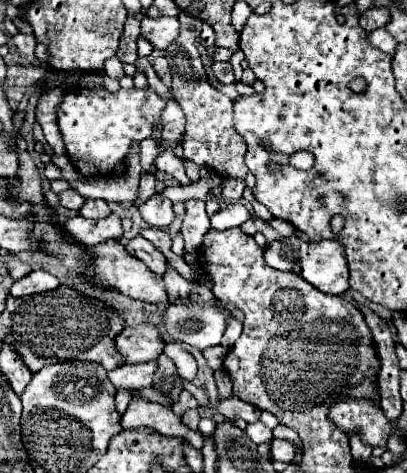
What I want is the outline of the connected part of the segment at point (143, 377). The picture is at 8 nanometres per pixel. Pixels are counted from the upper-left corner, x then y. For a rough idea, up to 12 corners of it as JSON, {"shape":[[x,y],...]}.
{"shape":[[157,361],[121,365],[109,371],[117,389],[153,385]]}

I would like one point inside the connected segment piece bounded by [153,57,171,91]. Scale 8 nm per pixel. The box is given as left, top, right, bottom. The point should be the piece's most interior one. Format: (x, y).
(161, 66)

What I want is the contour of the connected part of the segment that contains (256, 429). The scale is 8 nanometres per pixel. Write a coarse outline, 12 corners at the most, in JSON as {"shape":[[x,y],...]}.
{"shape":[[261,421],[247,425],[245,433],[253,443],[271,441],[271,429]]}

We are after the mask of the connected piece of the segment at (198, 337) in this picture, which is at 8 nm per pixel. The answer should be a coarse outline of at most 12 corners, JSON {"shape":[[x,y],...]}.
{"shape":[[177,305],[165,331],[199,351],[215,347],[229,317],[211,305]]}

